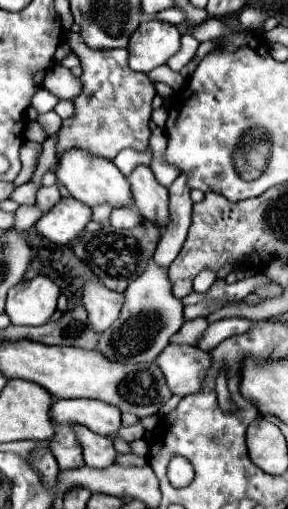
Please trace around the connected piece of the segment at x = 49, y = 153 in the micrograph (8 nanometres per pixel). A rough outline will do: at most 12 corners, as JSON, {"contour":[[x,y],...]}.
{"contour":[[57,133],[43,143],[43,153],[33,175],[35,183],[49,167],[55,165],[55,141]]}

